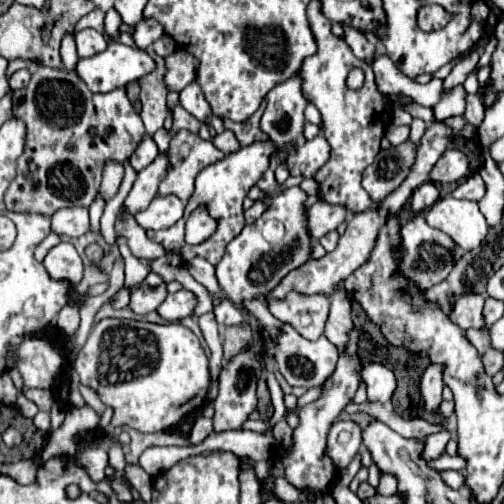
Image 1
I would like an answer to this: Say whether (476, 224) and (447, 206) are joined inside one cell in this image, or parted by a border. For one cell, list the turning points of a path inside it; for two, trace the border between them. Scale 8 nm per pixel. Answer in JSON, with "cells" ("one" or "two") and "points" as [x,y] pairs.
{"cells":"one","points":[[451,218]]}

